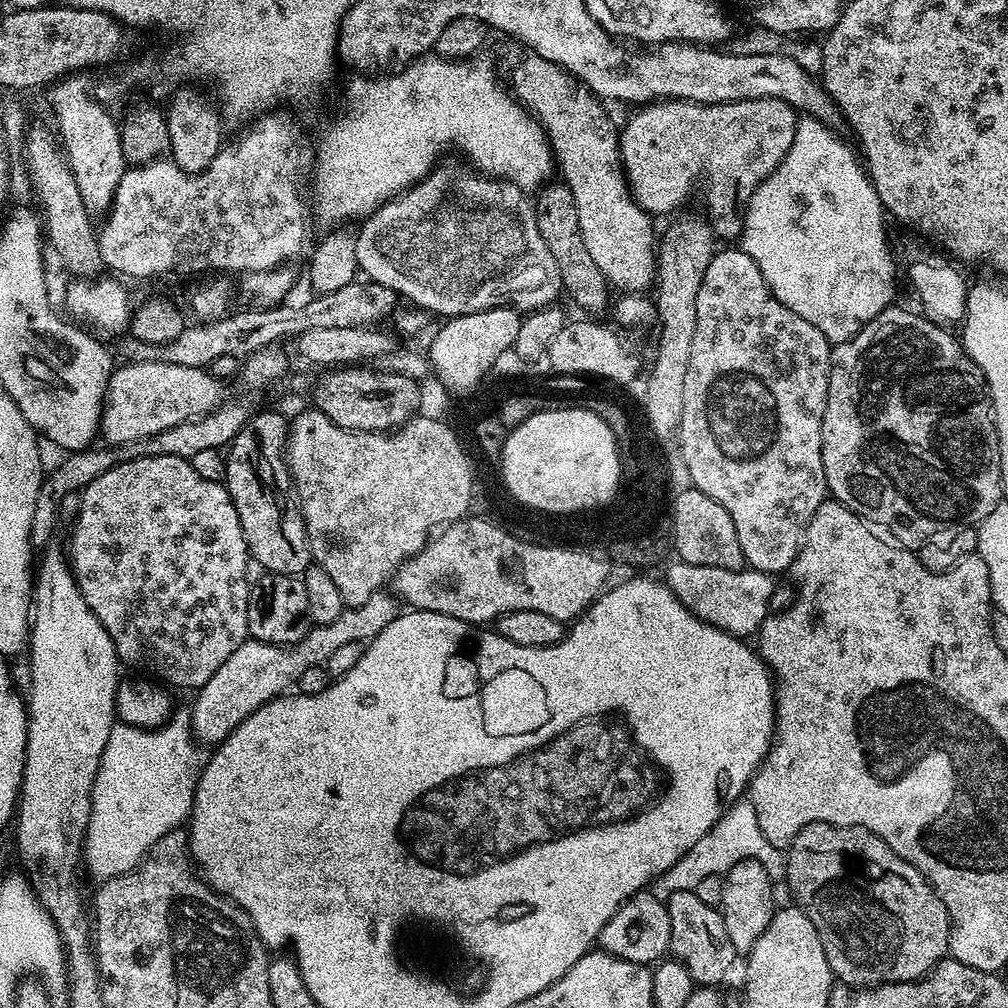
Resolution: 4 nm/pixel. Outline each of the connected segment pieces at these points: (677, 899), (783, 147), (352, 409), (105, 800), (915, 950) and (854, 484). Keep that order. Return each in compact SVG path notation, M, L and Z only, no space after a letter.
M694 890L674 894L666 903L672 919L672 937L668 943L671 955L684 963L697 985L720 986L738 959L738 953L734 942L730 942L730 934L726 934L726 922L719 907L702 902Z
M754 98L753 100L737 100L734 104L695 104L692 100L662 100L659 102L649 103L647 106L636 110L636 113L628 120L628 125L623 125L620 132L620 158L624 166L624 174L628 178L628 187L632 189L632 197L644 208L644 211L653 217L659 218L667 212L672 212L675 208L680 208L688 200L688 195L692 192L692 183L705 172L704 184L708 189L704 192L704 200L708 203L707 219L712 225L713 232L717 237L728 239L728 242L735 241L740 235L742 227L742 202L747 201L749 196L754 194L754 190L762 181L775 170L782 162L782 158L786 158L786 154L790 150L790 146L796 137L796 125L798 123L797 109L791 104L787 104L785 100L778 98Z
M354 364L333 369L318 384L313 404L336 425L358 432L393 431L419 413L422 402L419 381L397 372L372 370Z
M184 710L173 711L168 723L155 729L156 740L152 740L152 736L153 733L147 728L113 726L106 750L102 750L98 774L92 787L92 813L82 845L82 860L87 875L89 872L97 876L97 881L109 880L112 876L120 876L135 868L158 842L158 838L181 827L189 819L198 775L198 744L193 739L189 713Z
M837 824L802 826L802 830L798 830L798 834L791 840L786 855L788 857L786 884L792 887L792 892L796 895L795 903L804 909L810 922L814 922L814 930L818 930L818 938L822 938L826 962L830 966L833 977L839 983L847 984L849 988L876 988L880 984L921 980L949 955L948 943L952 933L952 923L942 898L934 891L925 876L917 868L910 866L910 862L894 854L894 850L890 850L890 846L882 838L878 838L878 834L858 826L838 826Z
M889 306L882 310L882 314L878 314L866 326L862 326L862 330L858 330L858 334L854 334L854 338L850 338L846 342L835 345L832 349L832 365L830 366L830 374L828 375L828 397L826 398L826 410L822 418L822 466L824 467L824 477L828 483L828 492L831 499L845 504L850 510L854 510L858 515L866 517L868 520L878 522L882 526L886 526L894 534L894 538L898 538L898 542L905 544L907 548L913 550L919 549L922 542L926 542L926 538L930 538L930 534L937 533L938 530L946 530L946 526L951 524L971 524L979 525L990 514L990 510L994 510L1005 499L1004 488L1006 481L1002 478L1002 466L1000 465L1000 439L996 433L996 422L992 415L992 405L988 399L988 386L984 382L984 375L980 373L980 367L968 357L964 352L963 343L959 339L956 340L947 332L947 327L941 326L935 319L929 318L927 315L921 314L919 311L911 312L908 308L896 308L897 306Z

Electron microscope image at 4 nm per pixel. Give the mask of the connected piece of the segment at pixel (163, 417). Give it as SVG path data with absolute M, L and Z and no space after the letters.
M162 360L124 362L112 373L99 435L109 445L145 440L180 423L194 421L214 411L226 400L224 388L203 367L172 365Z

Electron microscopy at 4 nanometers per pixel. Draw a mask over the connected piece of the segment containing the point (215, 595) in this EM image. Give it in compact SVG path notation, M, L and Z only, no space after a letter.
M142 456L136 457L132 461L122 462L120 465L114 466L112 470L108 470L100 477L94 478L85 485L78 496L78 507L75 509L76 525L72 528L72 545L67 545L66 552L70 557L72 566L72 575L75 576L78 586L82 590L82 596L86 598L86 602L90 606L90 610L94 610L94 614L98 618L98 622L102 622L102 626L106 626L106 630L110 634L110 638L116 647L116 655L120 657L125 665L133 664L136 668L145 668L157 681L163 682L165 685L176 688L191 688L197 690L204 683L209 682L210 678L217 673L218 668L226 662L226 658L230 658L230 654L234 654L234 650L238 650L238 646L242 646L245 640L249 639L248 634L248 594L250 591L250 576L248 580L248 564L250 565L250 557L248 555L248 543L242 534L242 522L238 518L238 510L233 506L232 499L228 493L228 489L224 487L221 481L207 481L206 478L198 476L198 471L194 470L191 459L184 459L180 456Z

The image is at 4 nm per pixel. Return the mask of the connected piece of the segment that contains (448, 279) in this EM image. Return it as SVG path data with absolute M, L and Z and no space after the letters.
M437 166L417 184L413 184L406 192L400 193L393 200L387 200L386 203L377 208L371 216L363 221L364 226L360 230L360 236L355 237L357 262L359 271L366 274L365 277L375 284L389 287L390 290L396 292L397 297L404 296L415 307L429 313L437 312L440 318L451 318L453 316L465 316L466 314L474 314L475 312L485 312L491 308L502 308L511 306L521 313L527 314L535 312L538 308L546 308L557 303L556 300L562 296L564 283L558 274L558 262L554 258L554 254L550 254L550 250L546 246L546 242L542 242L542 234L538 234L538 222L536 221L536 209L533 201L528 200L525 191L517 184L512 184L508 180L501 180L481 174L476 170L464 168L443 168Z

